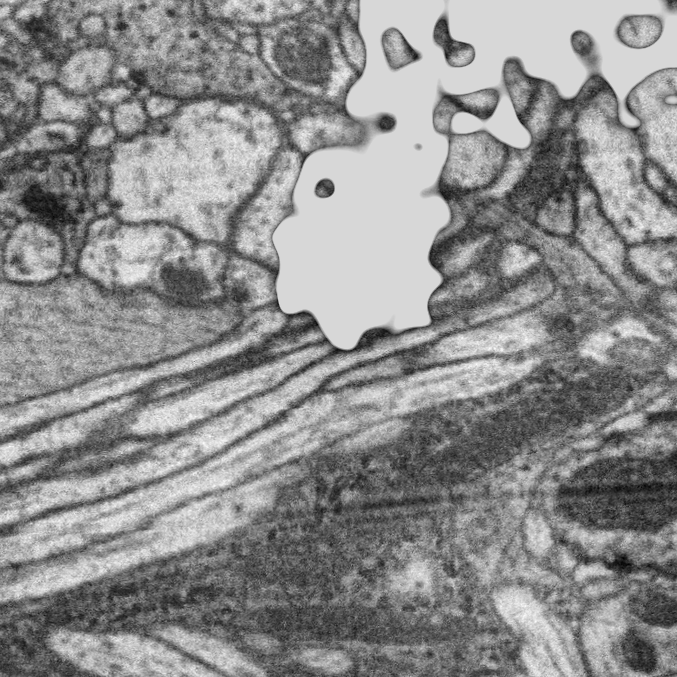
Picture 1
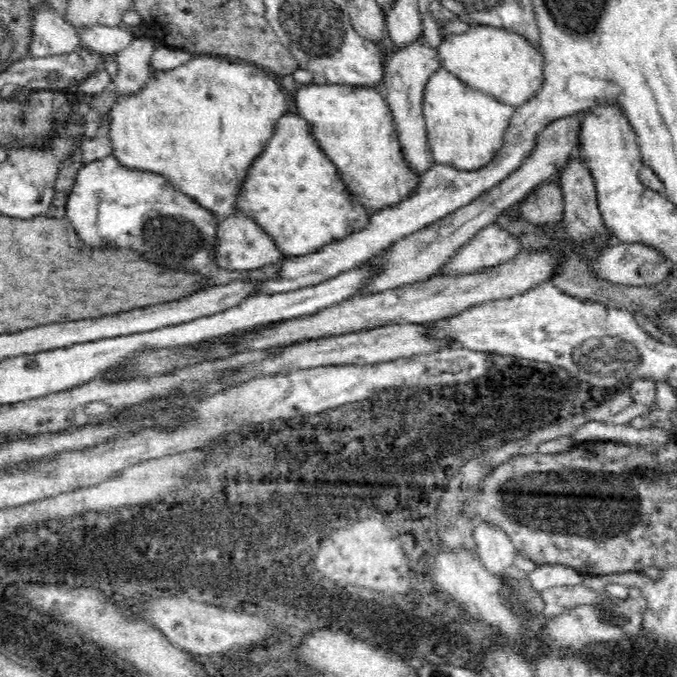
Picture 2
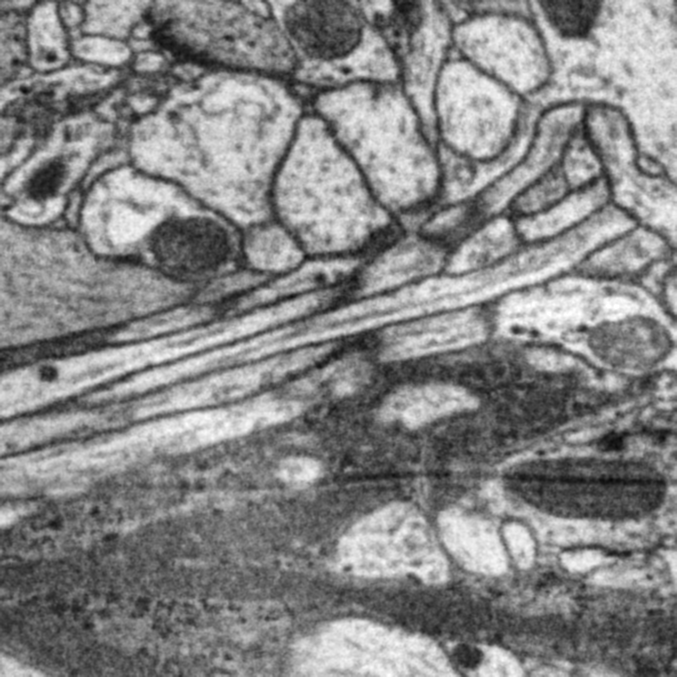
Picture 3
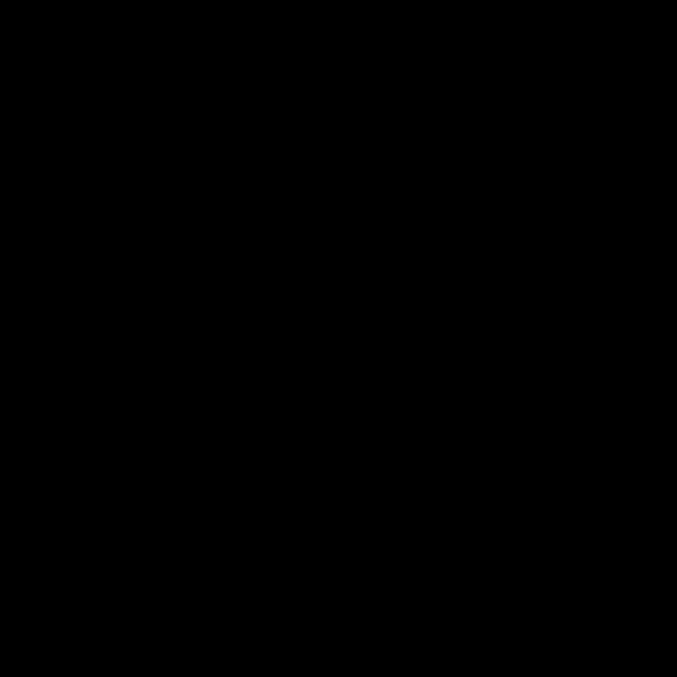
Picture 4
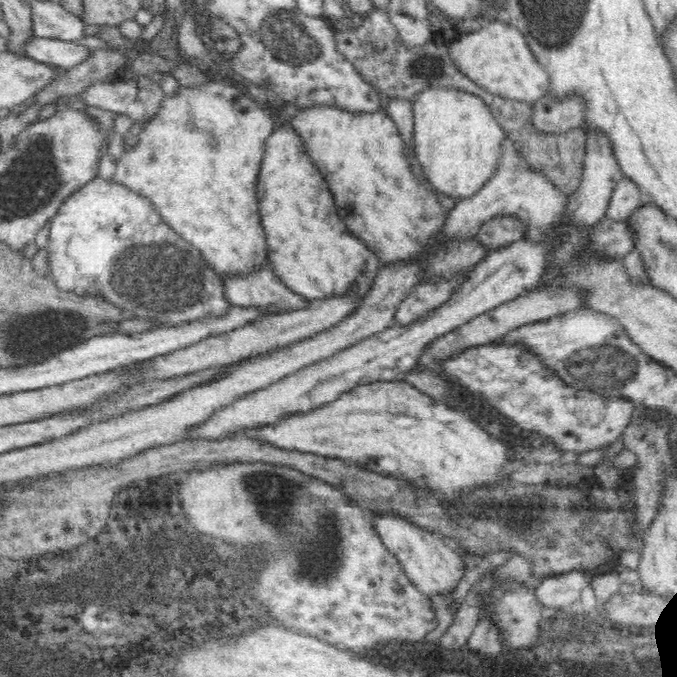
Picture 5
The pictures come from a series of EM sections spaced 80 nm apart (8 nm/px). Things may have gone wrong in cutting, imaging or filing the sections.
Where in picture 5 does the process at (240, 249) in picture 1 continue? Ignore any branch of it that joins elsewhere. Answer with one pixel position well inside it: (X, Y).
(310, 250)

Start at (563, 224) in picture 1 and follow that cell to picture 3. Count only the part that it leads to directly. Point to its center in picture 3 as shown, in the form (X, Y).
(551, 189)

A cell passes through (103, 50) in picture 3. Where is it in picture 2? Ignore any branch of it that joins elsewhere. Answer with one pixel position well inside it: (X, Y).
(104, 41)

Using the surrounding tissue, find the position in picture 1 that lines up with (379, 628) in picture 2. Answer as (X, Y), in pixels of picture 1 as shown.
(431, 645)

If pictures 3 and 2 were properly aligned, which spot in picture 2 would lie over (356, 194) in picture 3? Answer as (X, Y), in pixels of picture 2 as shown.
(339, 196)

